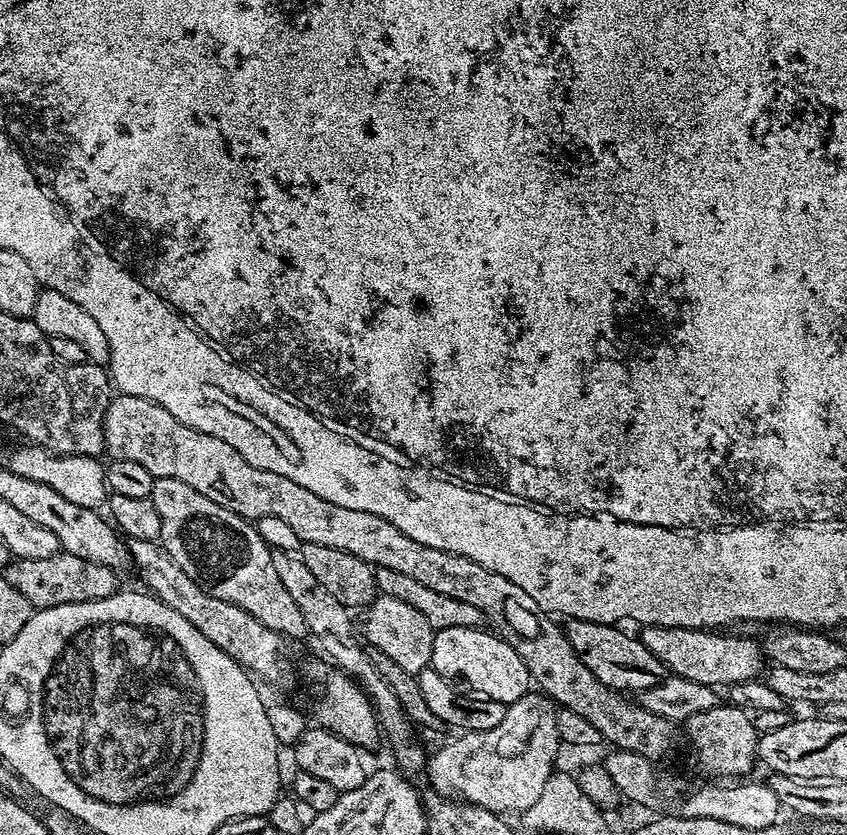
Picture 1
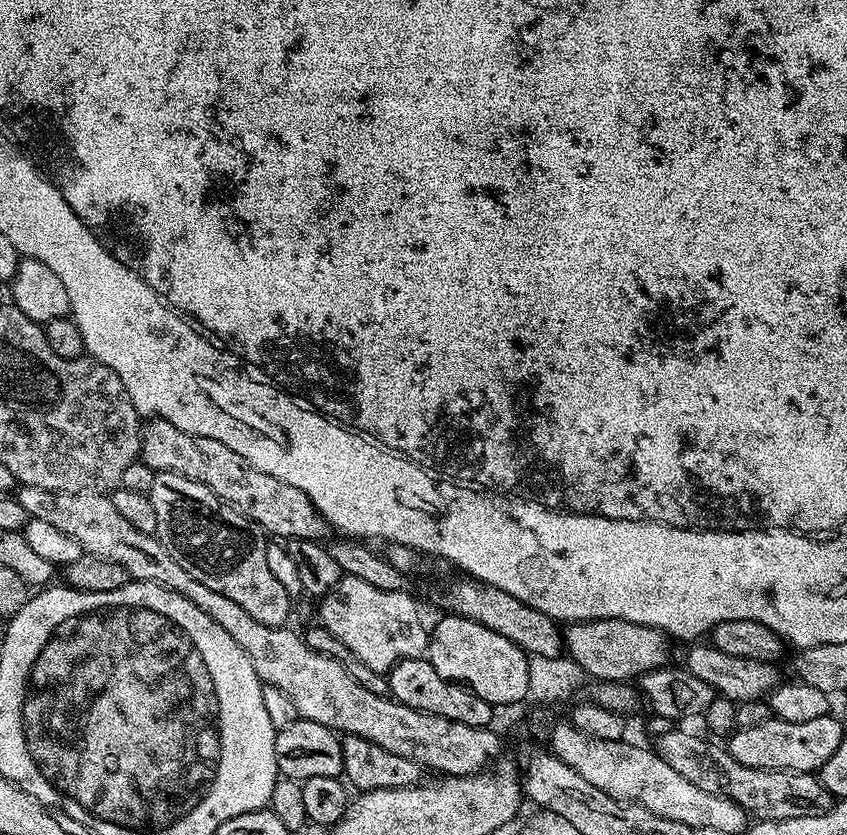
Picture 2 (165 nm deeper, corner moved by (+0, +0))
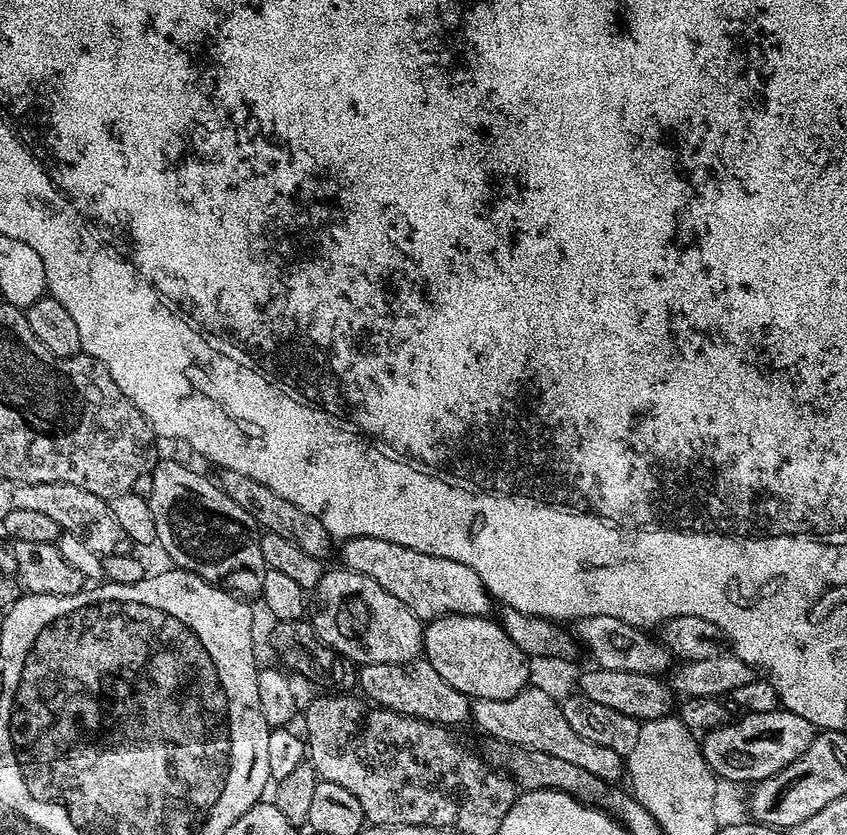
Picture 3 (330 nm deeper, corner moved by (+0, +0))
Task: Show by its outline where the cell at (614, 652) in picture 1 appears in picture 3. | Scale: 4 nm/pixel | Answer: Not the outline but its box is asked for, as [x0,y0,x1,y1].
[338,536,494,622]

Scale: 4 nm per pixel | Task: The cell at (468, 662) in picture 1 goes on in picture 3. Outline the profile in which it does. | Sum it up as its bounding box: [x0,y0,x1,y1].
[422,616,529,700]

